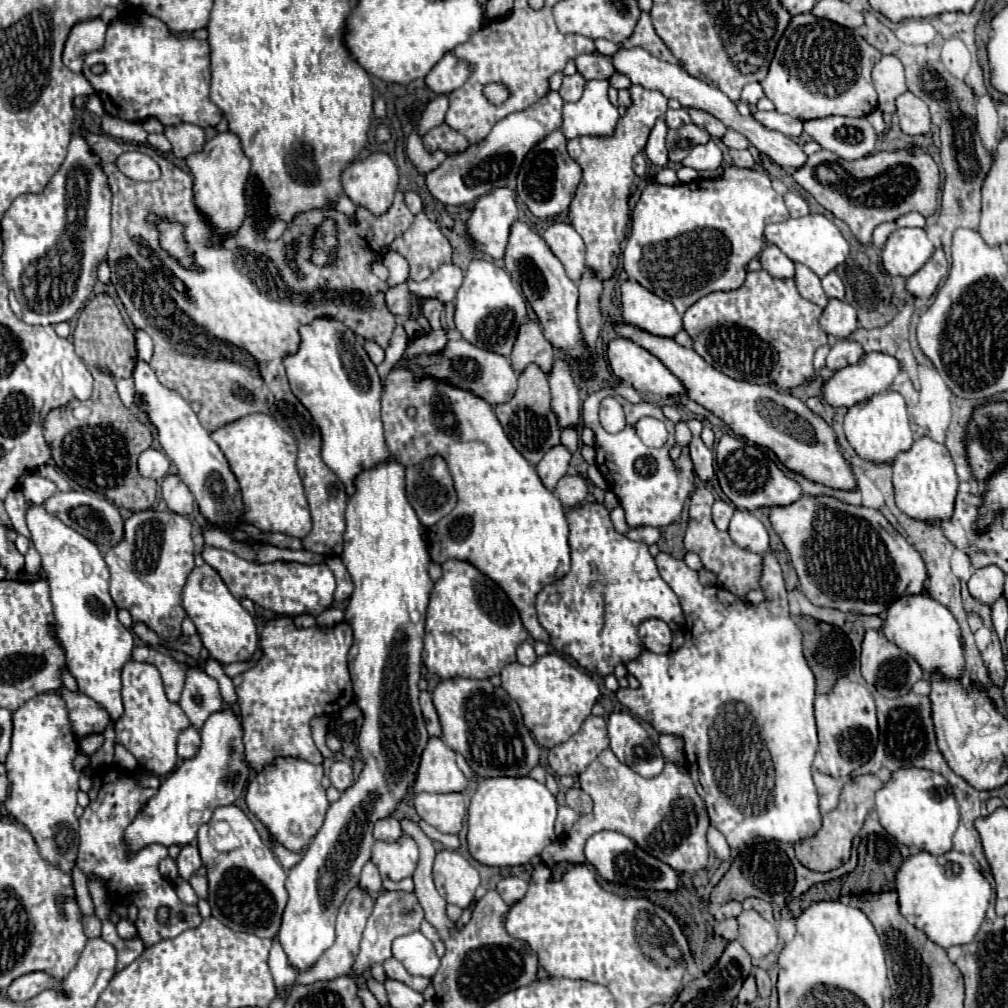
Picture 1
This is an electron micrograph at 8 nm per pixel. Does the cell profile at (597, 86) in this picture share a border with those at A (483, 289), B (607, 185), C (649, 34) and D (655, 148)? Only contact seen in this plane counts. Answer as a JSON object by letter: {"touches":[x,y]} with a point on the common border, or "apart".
{"A":"apart","B":{"touches":[598,135]},"C":"apart","D":"apart"}

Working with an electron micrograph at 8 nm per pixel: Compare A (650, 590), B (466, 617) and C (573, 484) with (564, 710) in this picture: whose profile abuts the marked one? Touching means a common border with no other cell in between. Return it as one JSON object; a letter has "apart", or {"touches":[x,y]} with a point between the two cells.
{"A":{"touches":[574,662]},"B":{"touches":[506,664]},"C":"apart"}

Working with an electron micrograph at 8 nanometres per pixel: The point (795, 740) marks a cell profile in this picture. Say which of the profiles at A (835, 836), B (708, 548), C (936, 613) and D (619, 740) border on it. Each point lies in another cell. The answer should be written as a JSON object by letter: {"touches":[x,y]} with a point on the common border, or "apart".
{"A":{"touches":[814,833]},"B":{"touches":[731,592]},"C":"apart","D":{"touches":[633,715]}}

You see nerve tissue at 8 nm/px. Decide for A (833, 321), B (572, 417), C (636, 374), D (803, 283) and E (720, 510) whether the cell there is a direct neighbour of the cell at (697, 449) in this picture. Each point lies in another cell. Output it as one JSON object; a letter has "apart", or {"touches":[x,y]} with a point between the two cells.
{"A":"apart","B":"apart","C":"apart","D":"apart","E":"apart"}

